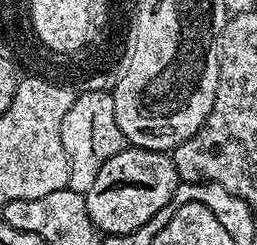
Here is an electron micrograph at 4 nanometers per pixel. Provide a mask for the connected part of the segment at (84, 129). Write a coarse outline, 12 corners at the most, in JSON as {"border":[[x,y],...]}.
{"border":[[78,92],[63,115],[68,188],[84,194],[127,145],[113,94]]}

